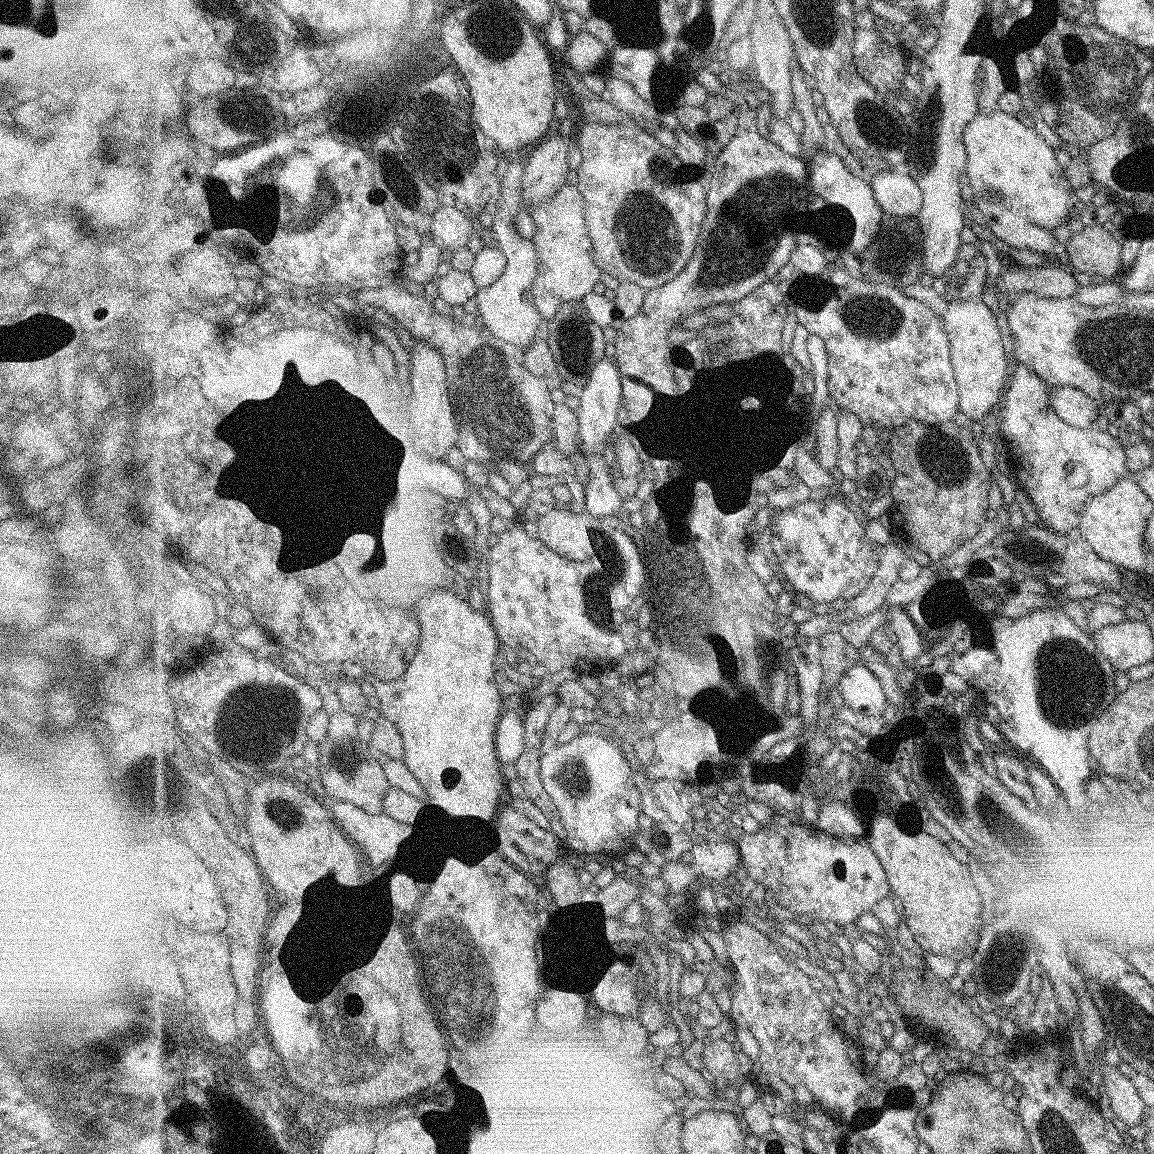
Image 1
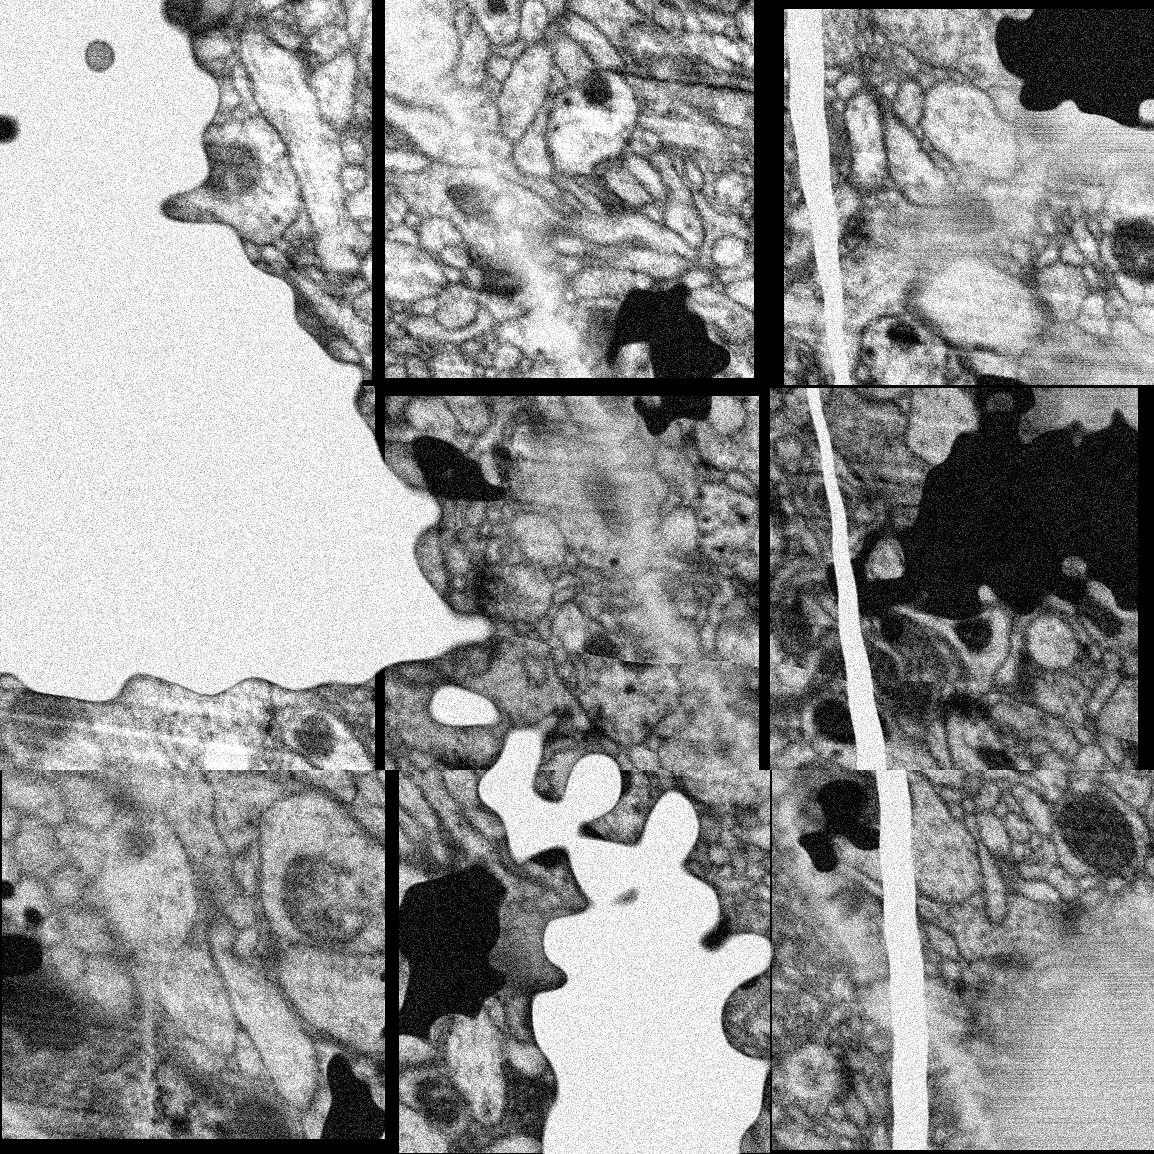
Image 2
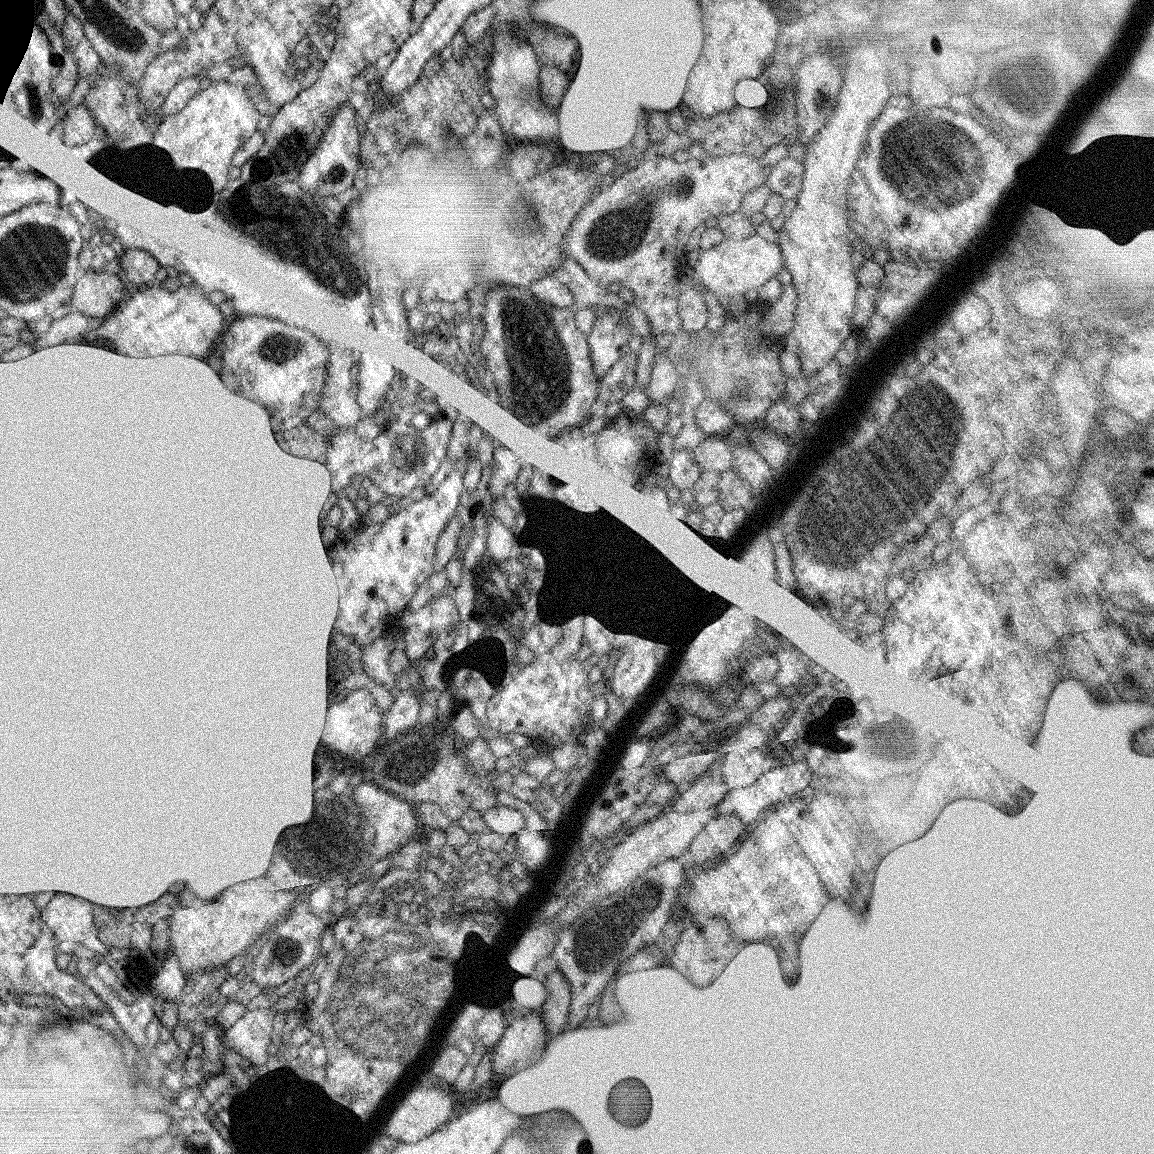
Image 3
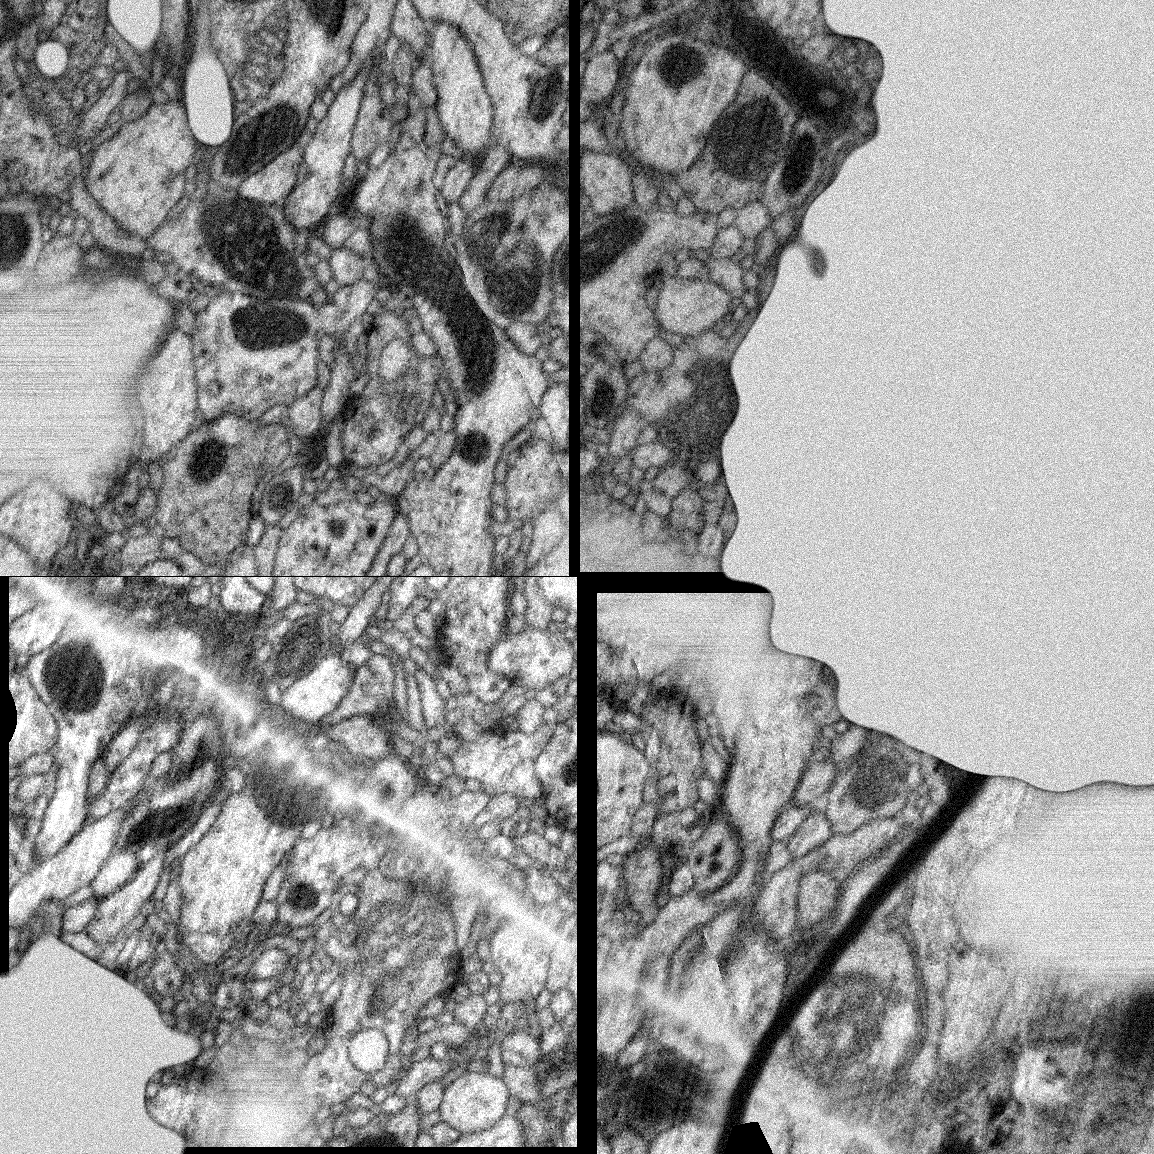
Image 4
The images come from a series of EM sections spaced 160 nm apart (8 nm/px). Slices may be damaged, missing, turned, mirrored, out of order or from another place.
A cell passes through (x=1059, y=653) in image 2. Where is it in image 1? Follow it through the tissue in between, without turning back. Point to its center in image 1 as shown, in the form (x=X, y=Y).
(x=1132, y=643)

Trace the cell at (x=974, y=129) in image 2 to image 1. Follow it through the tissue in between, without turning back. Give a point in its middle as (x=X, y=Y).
(x=1023, y=194)

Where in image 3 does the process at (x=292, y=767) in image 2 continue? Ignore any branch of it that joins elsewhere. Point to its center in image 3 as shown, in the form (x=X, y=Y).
(x=747, y=803)

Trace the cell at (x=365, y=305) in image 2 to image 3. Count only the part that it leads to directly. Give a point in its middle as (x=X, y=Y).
(x=738, y=368)

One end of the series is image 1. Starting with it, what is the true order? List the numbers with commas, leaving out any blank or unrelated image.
1, 4, 3, 2

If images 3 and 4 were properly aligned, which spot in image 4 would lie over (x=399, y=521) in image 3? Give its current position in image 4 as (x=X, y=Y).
(x=371, y=491)

